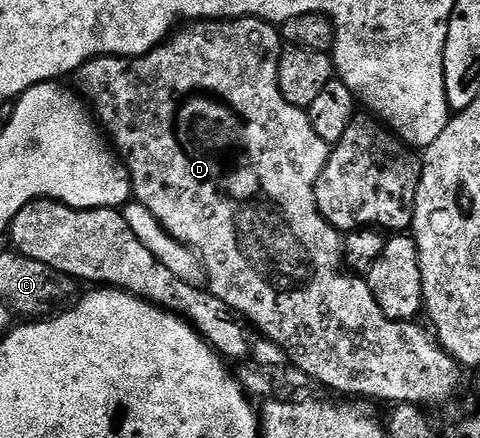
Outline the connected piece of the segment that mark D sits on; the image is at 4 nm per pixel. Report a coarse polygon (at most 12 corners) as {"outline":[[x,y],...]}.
{"outline":[[264,19],[76,72],[133,198],[318,387],[463,368],[343,270]]}

